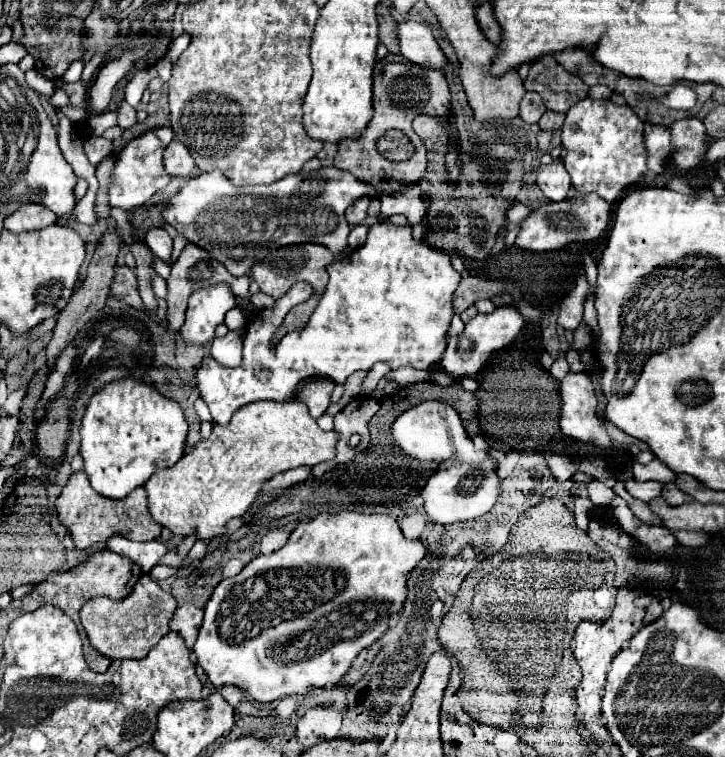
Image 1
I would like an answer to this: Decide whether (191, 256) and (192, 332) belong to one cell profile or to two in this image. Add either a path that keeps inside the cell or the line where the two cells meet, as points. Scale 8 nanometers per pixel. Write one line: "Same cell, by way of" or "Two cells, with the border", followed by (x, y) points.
Two cells, with the border (179, 336), (184, 318), (186, 317), (188, 298), (195, 291), (210, 287), (211, 285), (227, 284), (236, 296)

